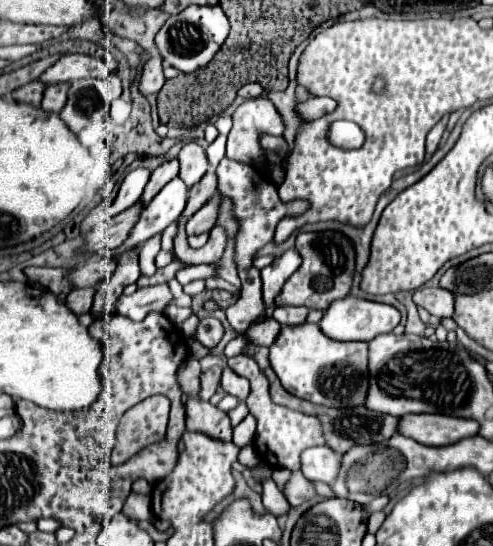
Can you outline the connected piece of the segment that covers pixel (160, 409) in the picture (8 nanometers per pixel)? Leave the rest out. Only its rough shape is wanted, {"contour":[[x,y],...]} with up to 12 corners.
{"contour":[[166,396],[132,406],[116,428],[112,464],[164,440]]}

